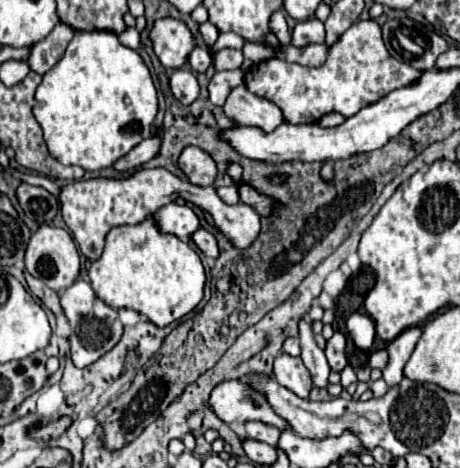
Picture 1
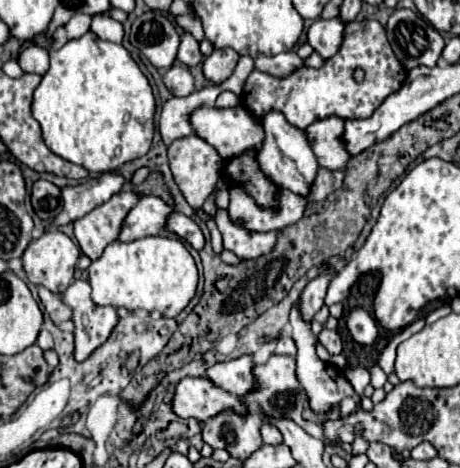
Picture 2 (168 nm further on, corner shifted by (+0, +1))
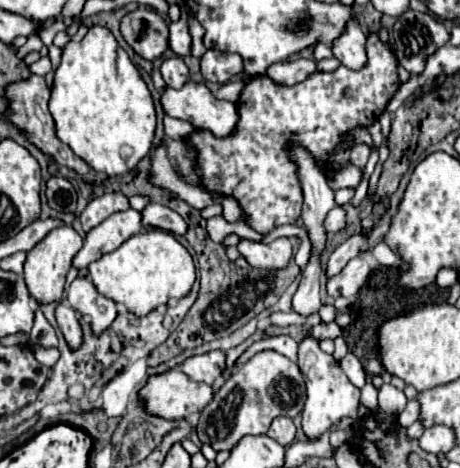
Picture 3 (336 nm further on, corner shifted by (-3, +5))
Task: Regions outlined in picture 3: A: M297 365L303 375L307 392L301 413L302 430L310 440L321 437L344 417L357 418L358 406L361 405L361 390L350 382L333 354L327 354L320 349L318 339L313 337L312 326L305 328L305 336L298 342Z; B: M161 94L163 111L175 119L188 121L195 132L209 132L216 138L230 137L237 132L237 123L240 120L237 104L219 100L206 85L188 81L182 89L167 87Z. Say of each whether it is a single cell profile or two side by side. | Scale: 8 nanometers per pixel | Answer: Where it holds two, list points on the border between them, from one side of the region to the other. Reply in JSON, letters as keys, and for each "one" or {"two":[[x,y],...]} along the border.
{"A":"one","B":"one"}

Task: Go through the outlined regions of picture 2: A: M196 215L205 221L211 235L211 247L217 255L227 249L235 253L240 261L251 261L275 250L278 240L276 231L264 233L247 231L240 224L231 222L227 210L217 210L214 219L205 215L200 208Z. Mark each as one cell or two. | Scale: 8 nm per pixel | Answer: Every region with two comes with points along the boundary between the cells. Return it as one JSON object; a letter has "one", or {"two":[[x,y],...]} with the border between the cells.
{"A":{"two":[[214,219],[220,234],[225,248]]}}

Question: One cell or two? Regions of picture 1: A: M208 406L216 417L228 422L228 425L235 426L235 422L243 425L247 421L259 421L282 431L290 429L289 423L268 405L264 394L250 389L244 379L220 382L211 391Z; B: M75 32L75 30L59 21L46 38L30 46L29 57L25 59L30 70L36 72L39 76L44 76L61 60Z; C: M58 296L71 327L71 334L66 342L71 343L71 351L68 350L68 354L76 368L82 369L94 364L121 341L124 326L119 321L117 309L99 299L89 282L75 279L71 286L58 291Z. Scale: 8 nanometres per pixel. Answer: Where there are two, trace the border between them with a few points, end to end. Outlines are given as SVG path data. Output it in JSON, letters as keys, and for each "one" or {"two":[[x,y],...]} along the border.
{"A":"one","B":"one","C":"one"}

